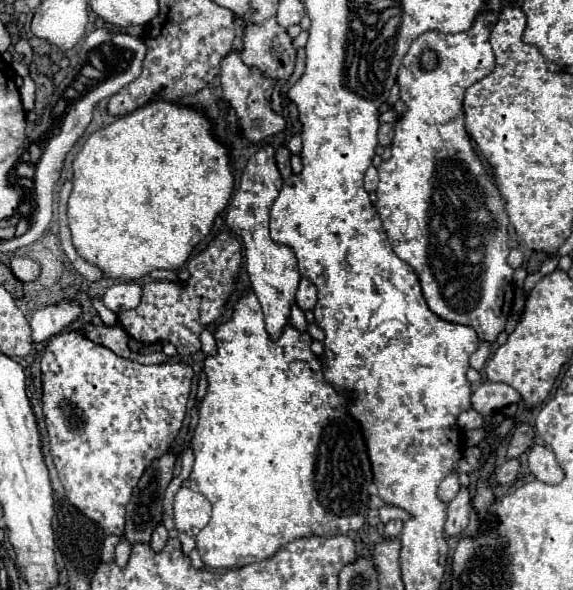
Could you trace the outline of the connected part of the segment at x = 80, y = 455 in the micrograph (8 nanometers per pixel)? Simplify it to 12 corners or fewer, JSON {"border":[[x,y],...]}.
{"border":[[59,333],[43,415],[67,499],[107,535],[185,419],[187,363]]}

